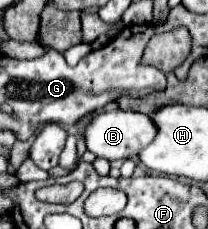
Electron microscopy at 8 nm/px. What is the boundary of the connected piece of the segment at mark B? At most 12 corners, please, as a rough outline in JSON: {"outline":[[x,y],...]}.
{"outline":[[107,111],[85,129],[87,149],[133,159],[157,135],[149,115]]}

